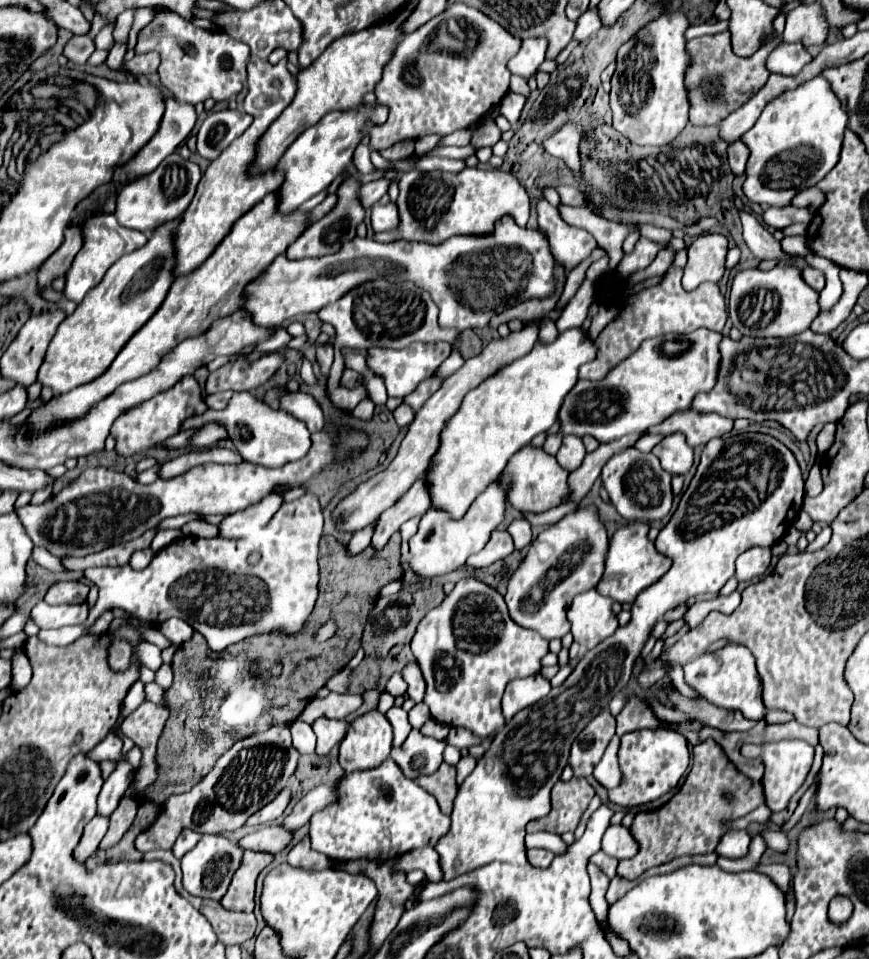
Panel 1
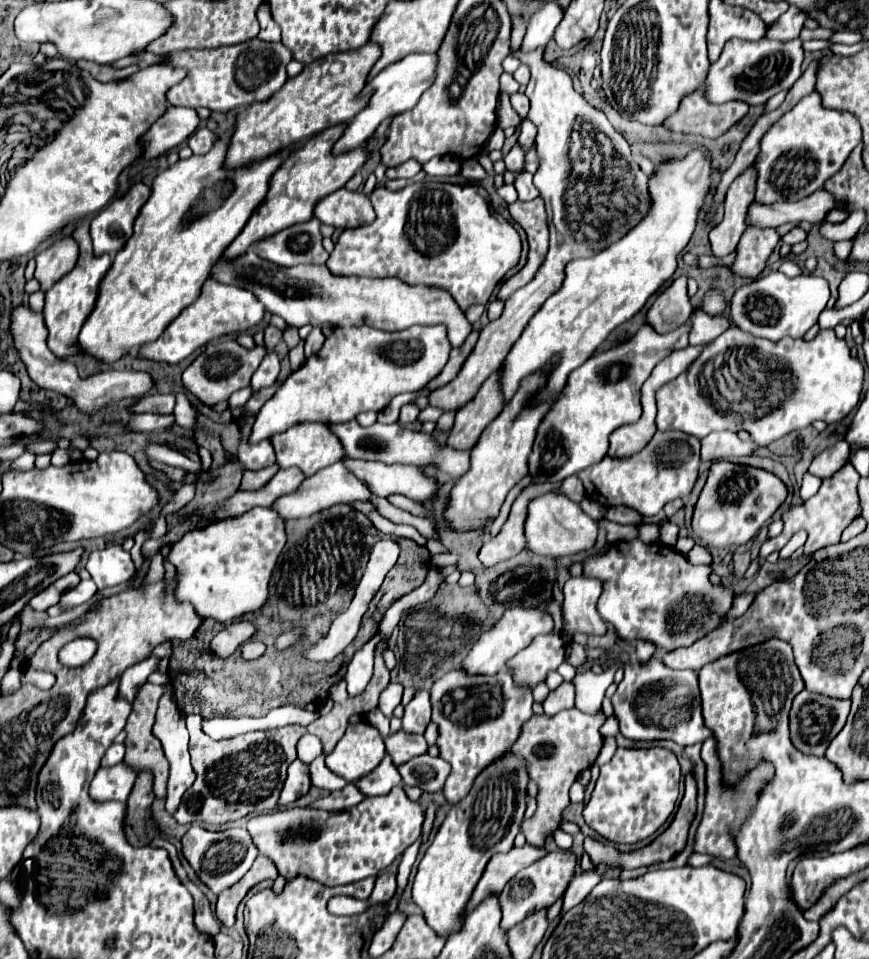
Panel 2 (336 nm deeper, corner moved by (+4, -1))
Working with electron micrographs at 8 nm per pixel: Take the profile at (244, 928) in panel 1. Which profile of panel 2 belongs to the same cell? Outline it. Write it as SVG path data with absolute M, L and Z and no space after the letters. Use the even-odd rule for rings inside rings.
M191 887L191 895L195 899L195 925L197 925L197 929L205 935L211 935L211 937L217 935L221 929L221 923L213 917L207 897L203 895L203 891L199 887Z

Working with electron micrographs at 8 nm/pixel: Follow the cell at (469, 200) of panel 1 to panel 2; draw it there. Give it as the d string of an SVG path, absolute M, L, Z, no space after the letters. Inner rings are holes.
M421 181L409 183L401 191L389 191L385 187L379 187L371 193L371 203L377 213L375 221L355 229L345 229L339 235L335 249L331 251L331 257L327 261L327 269L333 275L355 275L371 279L397 277L401 281L407 281L407 285L439 285L455 297L461 309L467 309L475 303L485 305L491 299L493 289L505 277L505 273L519 263L519 233L501 215L495 215L495 211L489 207L487 191L479 185L449 185Z

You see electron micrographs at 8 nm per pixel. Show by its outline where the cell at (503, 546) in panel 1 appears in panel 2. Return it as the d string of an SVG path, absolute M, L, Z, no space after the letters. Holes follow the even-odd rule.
M545 482L528 486L521 491L521 495L515 499L515 503L511 507L509 519L505 521L501 533L495 539L487 541L479 551L479 561L485 567L493 567L499 561L507 561L527 547L525 533L523 533L523 525L525 525L525 519L527 519L527 505L531 503L531 499L550 492L550 490L558 489L560 485L561 483L550 484Z

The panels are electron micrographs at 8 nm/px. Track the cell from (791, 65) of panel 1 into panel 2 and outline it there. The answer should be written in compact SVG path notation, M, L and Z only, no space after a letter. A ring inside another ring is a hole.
M801 39L791 43L781 41L727 41L721 57L709 65L707 77L701 85L705 99L709 103L727 103L727 101L745 101L747 105L763 105L775 93L791 89L793 83L801 77L803 47Z

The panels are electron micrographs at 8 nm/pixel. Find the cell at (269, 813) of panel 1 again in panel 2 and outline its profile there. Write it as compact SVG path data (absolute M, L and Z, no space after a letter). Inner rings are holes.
M295 759L289 769L287 769L287 781L281 791L279 805L289 805L303 797L311 787L311 777L309 777L309 765L305 765L301 759Z

